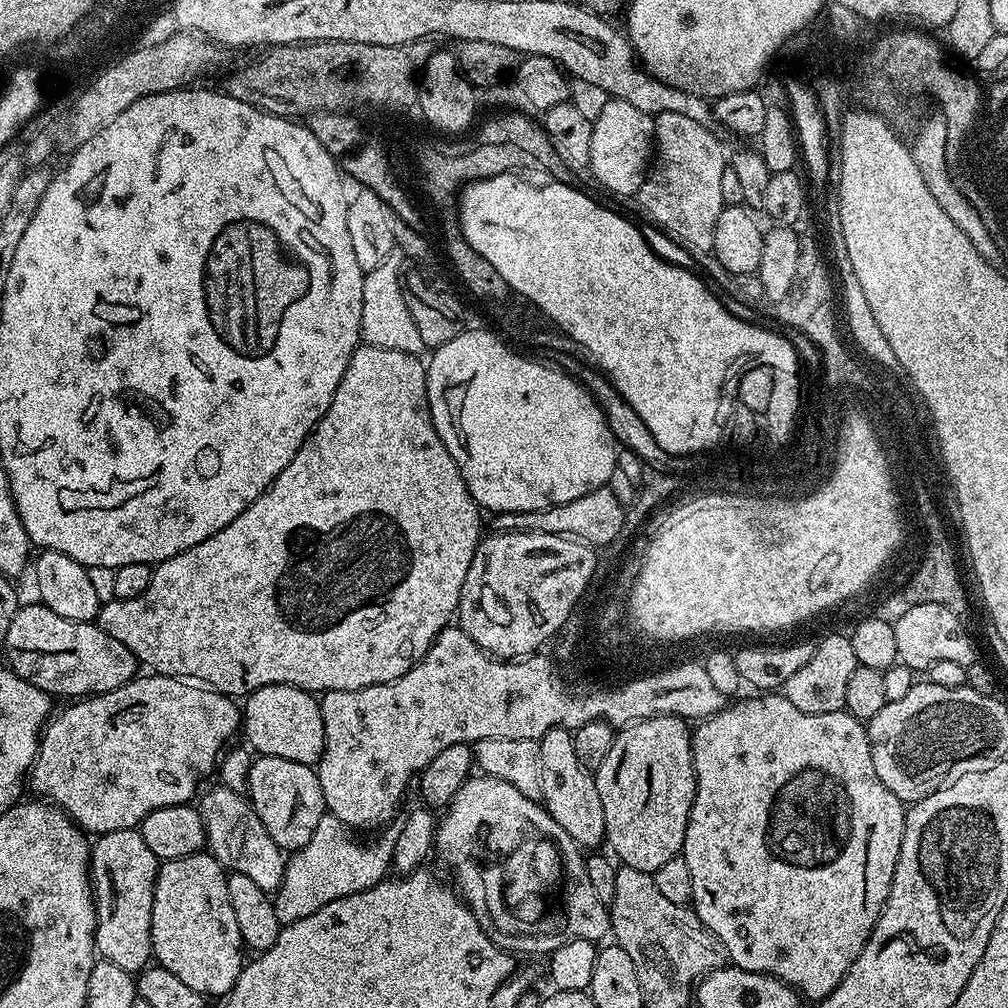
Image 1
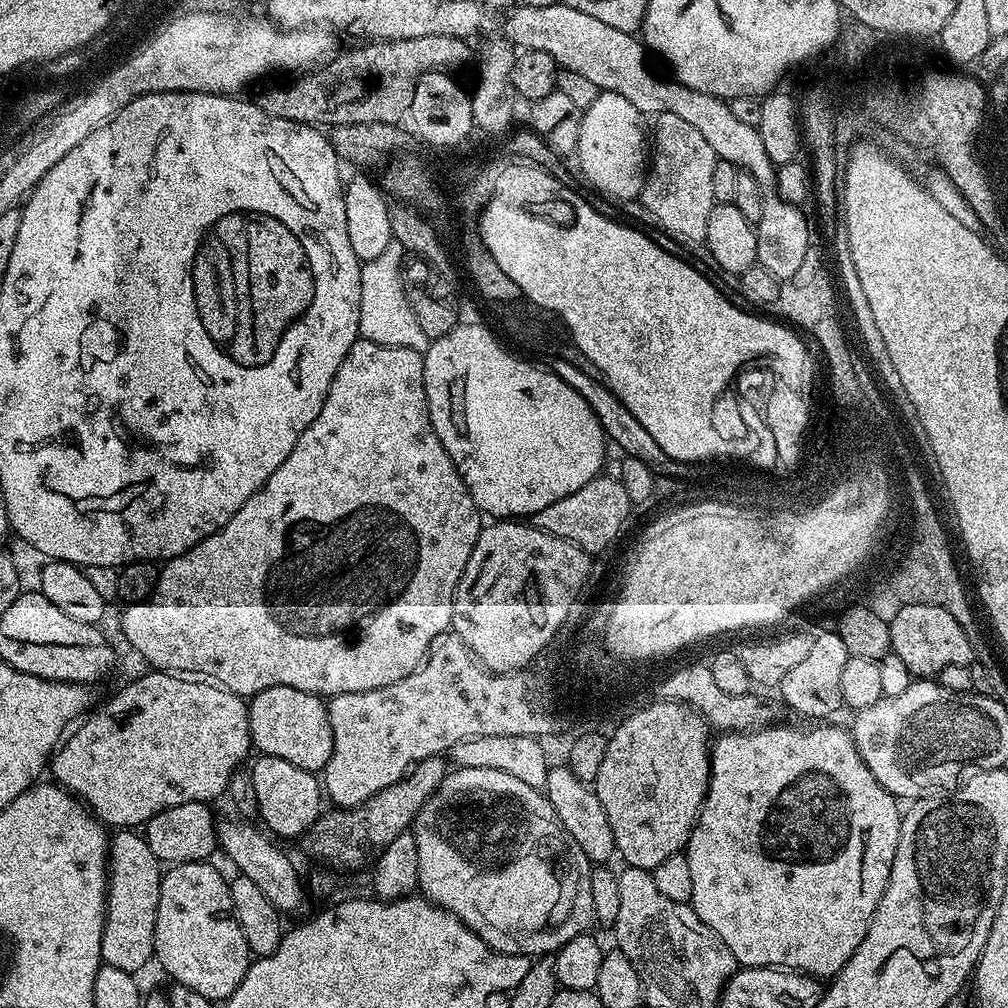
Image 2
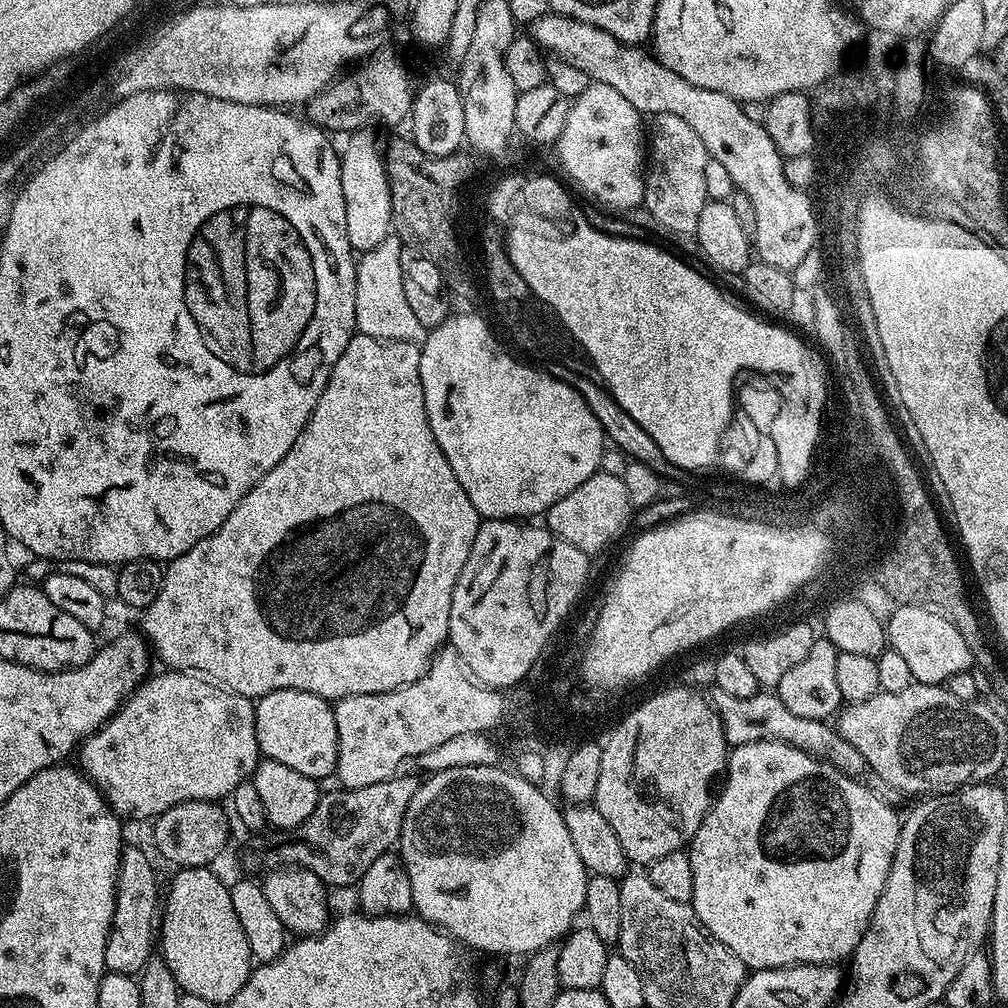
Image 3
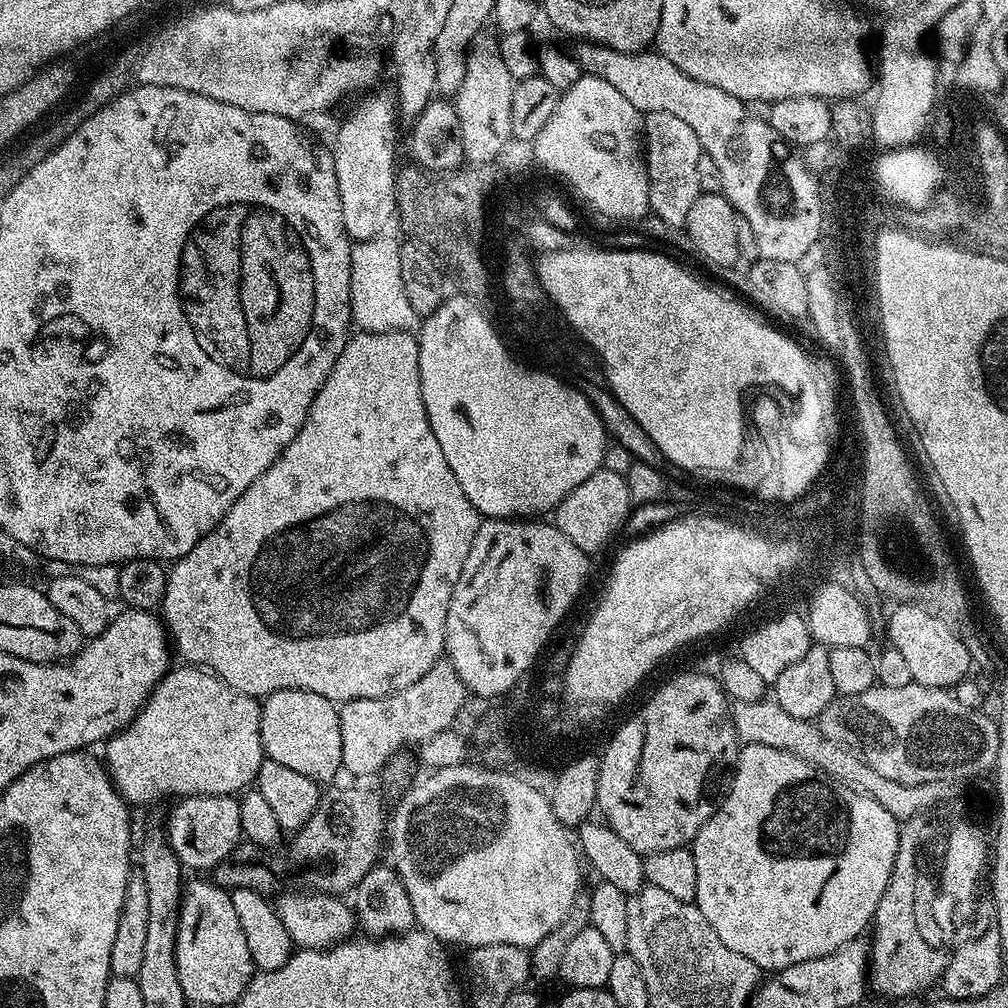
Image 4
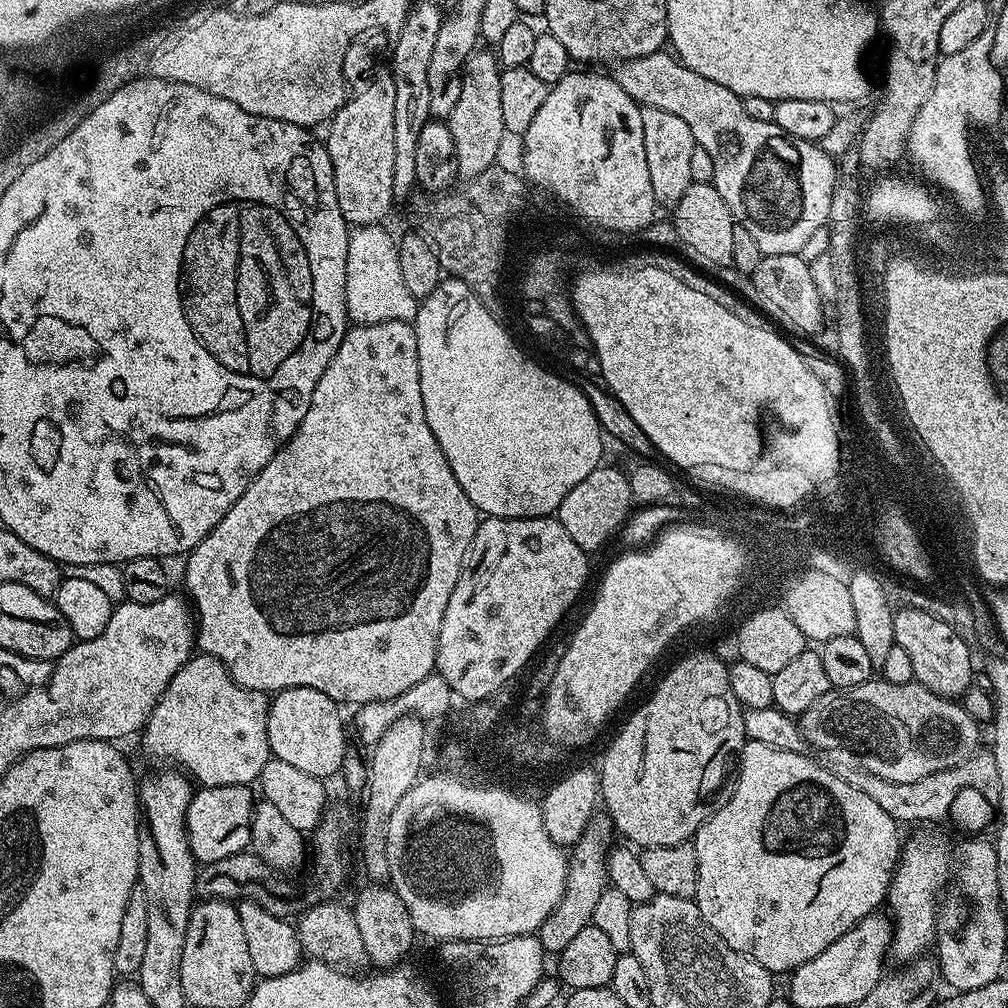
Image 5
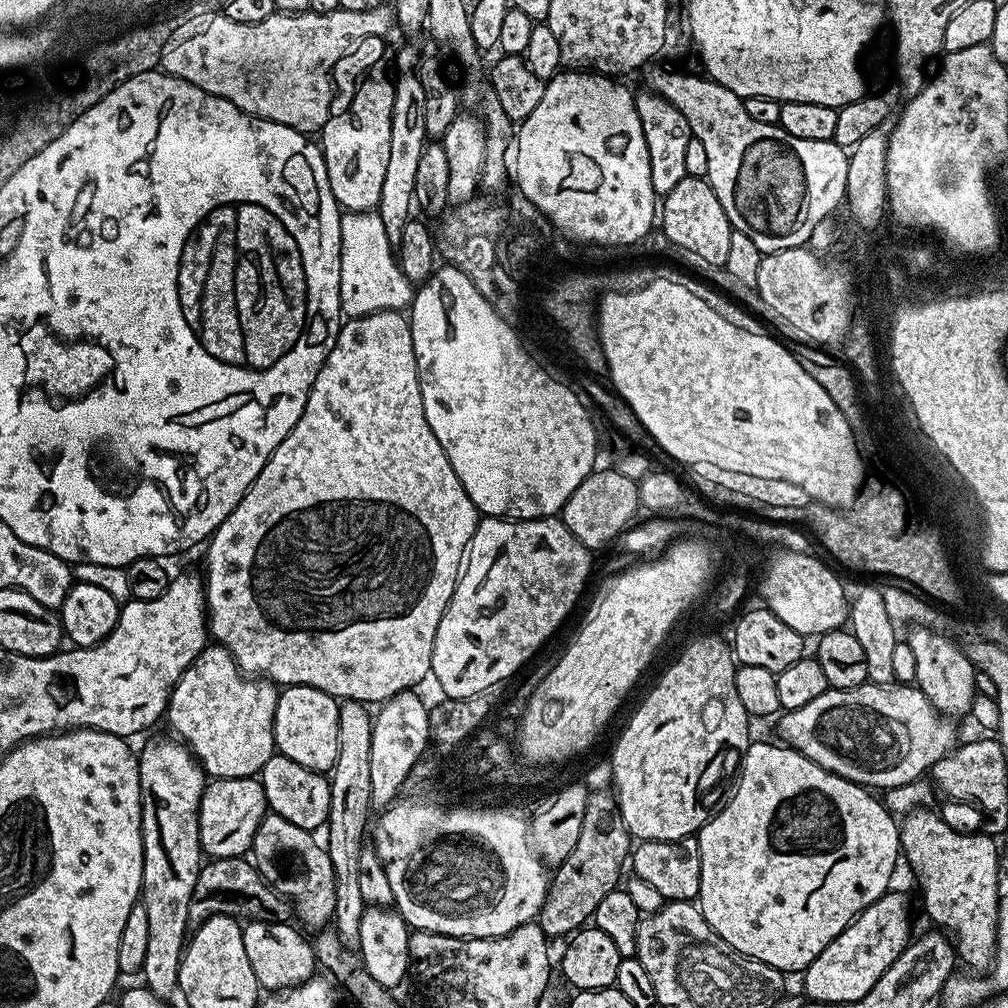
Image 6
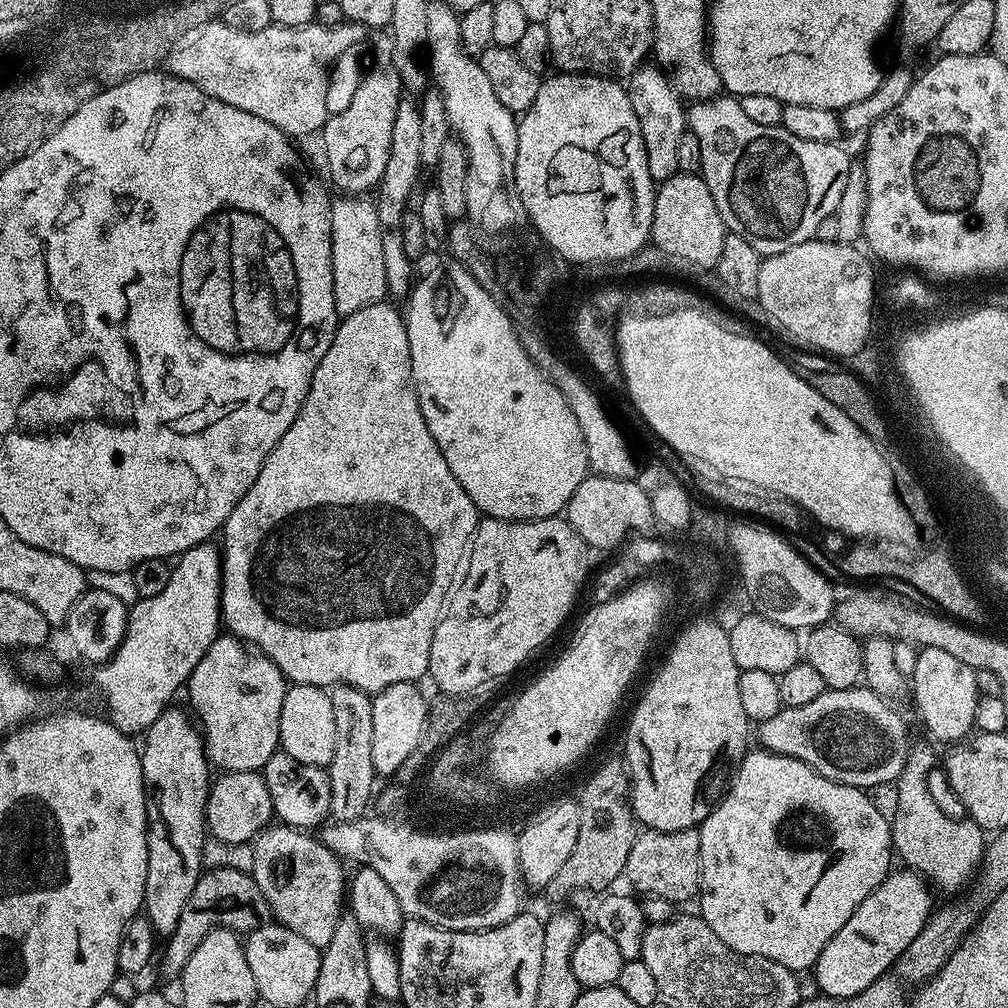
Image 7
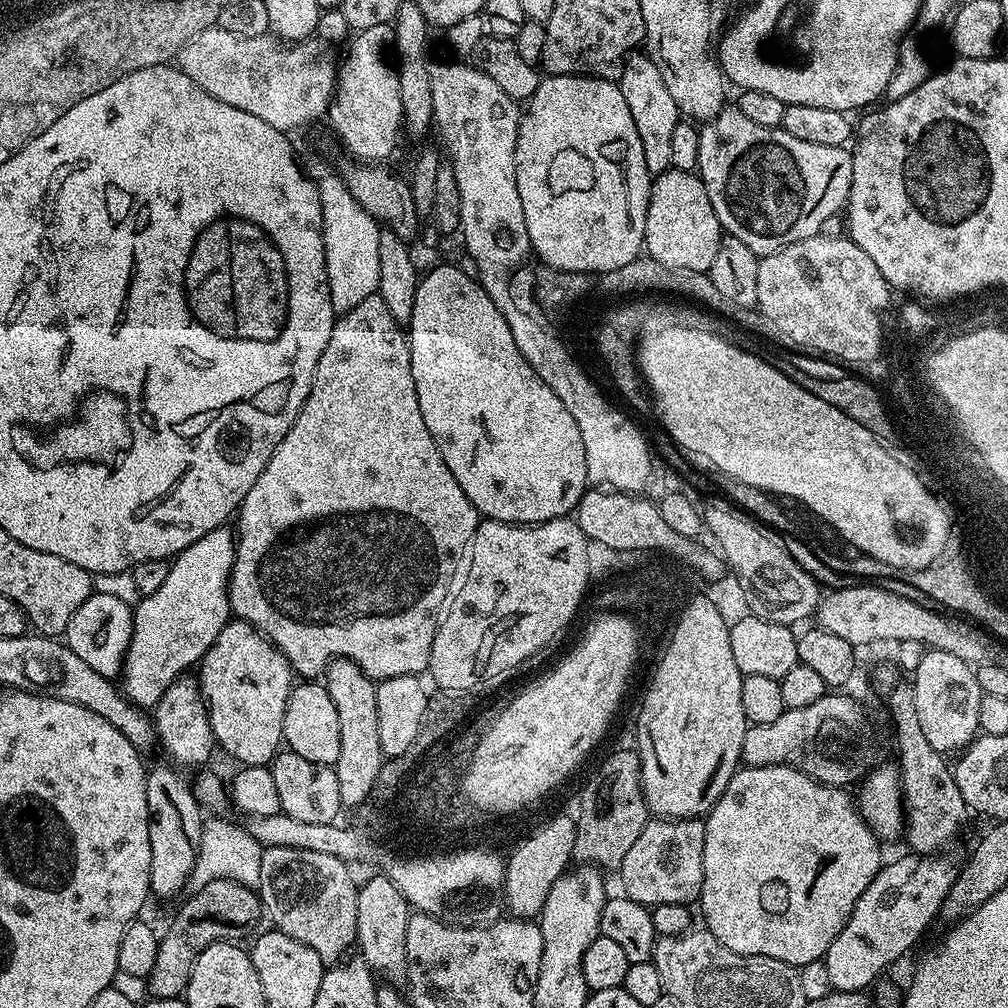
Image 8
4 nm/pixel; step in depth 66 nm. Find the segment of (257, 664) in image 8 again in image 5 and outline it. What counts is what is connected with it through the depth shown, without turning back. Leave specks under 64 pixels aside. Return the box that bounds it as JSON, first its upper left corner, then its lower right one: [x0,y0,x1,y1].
[142,655,270,786]

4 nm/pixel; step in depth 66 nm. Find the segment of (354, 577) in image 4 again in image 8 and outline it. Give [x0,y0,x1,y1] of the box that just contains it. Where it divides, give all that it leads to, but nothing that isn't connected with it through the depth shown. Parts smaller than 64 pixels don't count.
[228,294,481,682]

